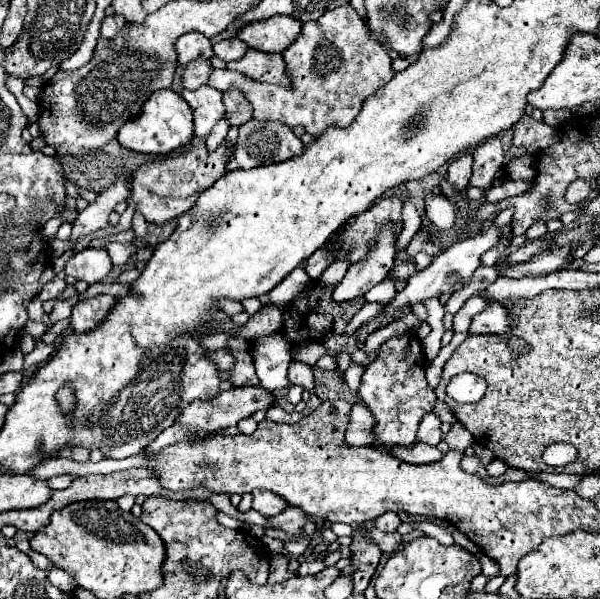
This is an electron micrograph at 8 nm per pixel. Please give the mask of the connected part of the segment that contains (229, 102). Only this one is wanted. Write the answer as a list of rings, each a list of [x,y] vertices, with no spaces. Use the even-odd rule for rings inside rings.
[[[236,87],[224,93],[224,107],[226,107],[226,117],[230,119],[232,125],[244,125],[246,121],[252,119],[252,107]]]

